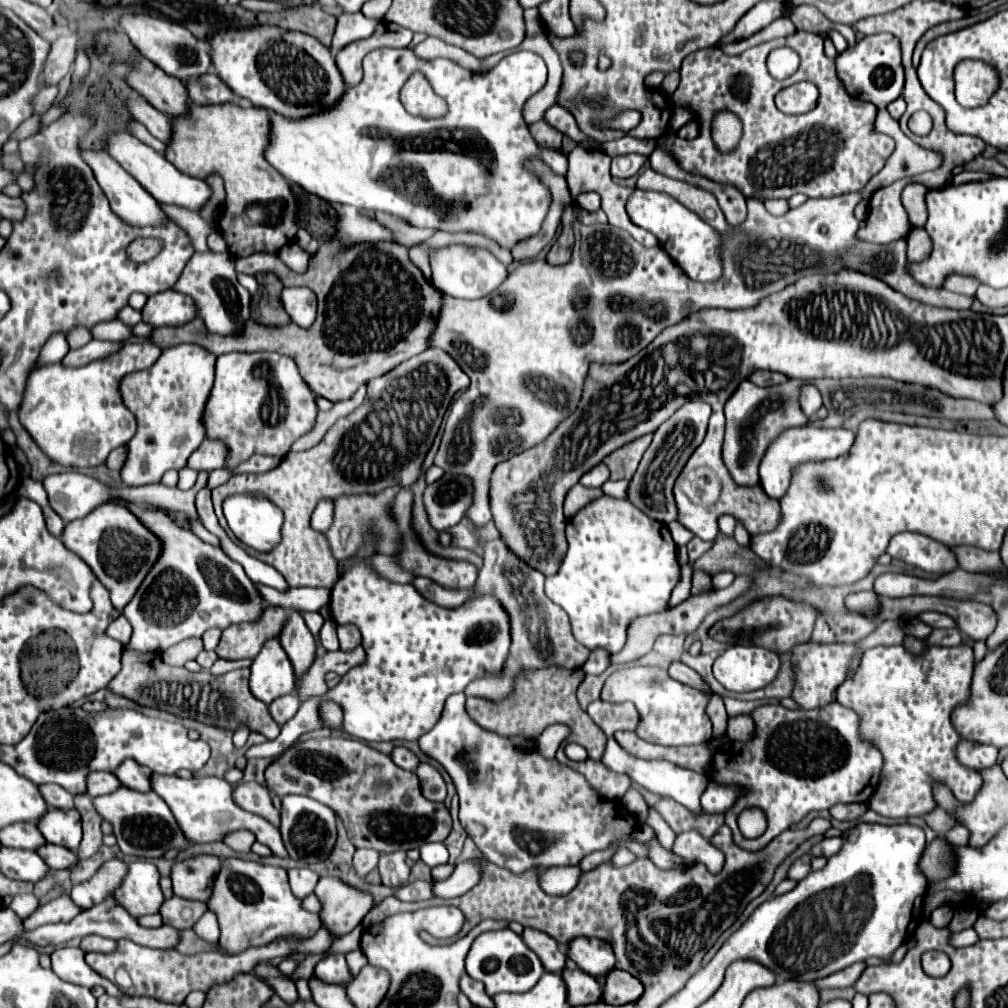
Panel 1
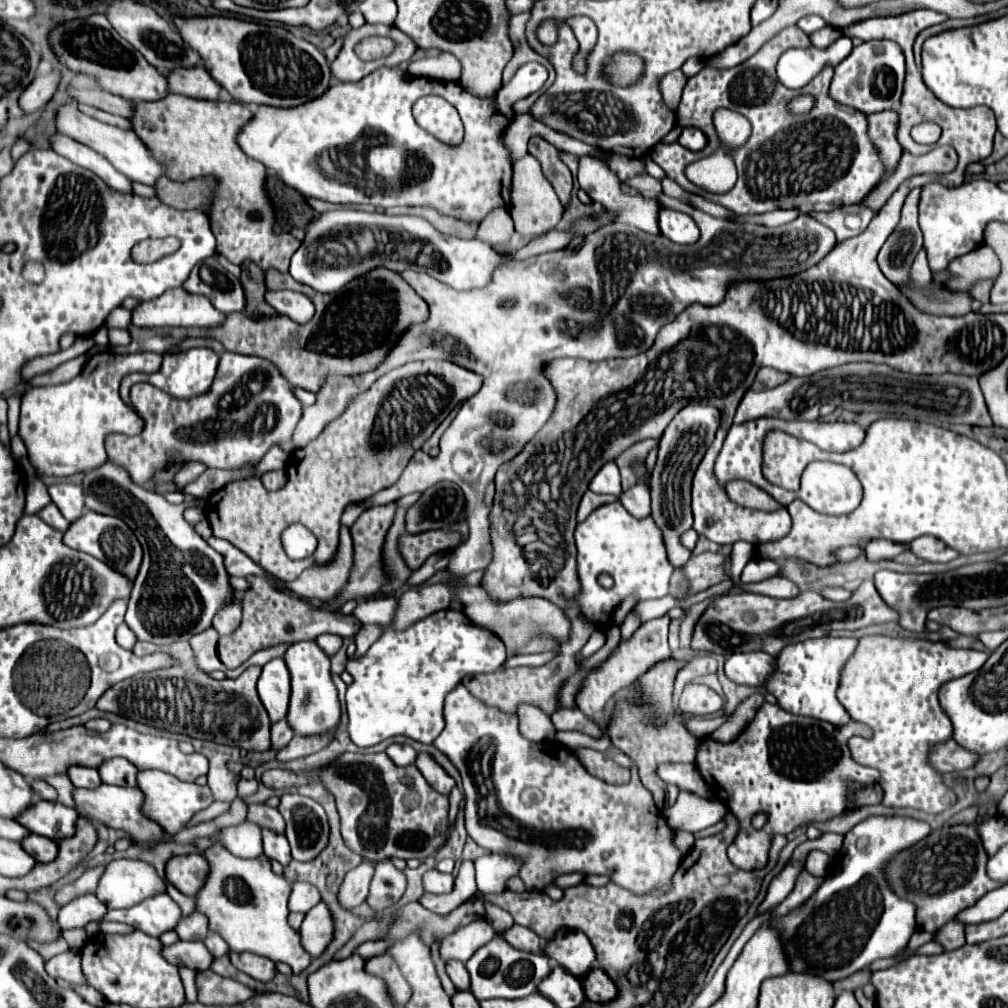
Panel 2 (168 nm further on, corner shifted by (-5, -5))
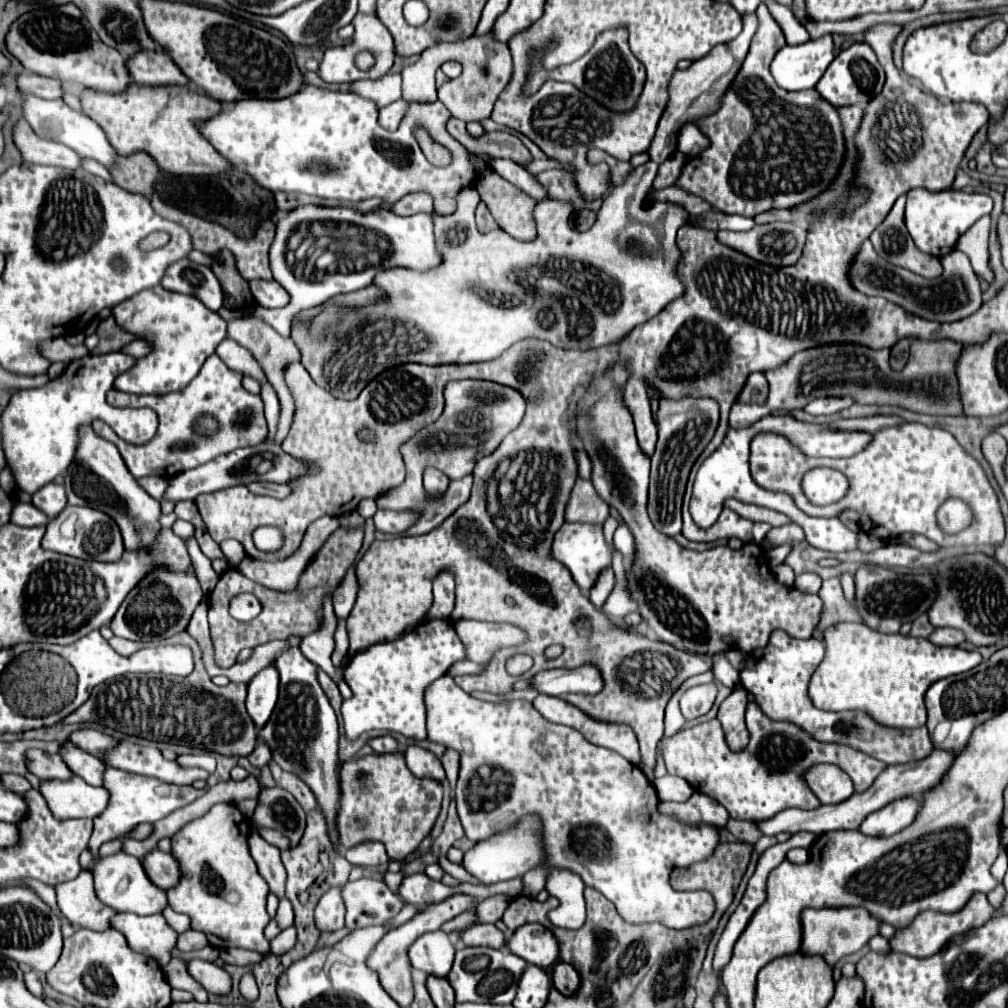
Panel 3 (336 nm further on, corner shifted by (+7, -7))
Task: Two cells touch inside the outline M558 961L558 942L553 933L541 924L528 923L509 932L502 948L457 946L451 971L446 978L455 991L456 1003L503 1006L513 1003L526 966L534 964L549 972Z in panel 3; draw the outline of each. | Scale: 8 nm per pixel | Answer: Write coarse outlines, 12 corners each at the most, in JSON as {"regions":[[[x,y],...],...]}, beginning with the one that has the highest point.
{"regions":[[[541,924],[509,932],[505,947],[527,965],[550,971],[558,942]],[[457,946],[456,1003],[513,1003],[527,962],[506,947]]]}

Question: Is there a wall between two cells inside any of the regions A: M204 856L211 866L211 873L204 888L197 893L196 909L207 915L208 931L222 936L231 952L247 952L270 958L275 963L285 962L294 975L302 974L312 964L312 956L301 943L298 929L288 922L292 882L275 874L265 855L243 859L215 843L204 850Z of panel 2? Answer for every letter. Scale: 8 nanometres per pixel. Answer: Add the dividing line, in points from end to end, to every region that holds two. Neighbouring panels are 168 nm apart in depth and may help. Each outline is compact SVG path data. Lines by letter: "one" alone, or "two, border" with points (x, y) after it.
A: one

